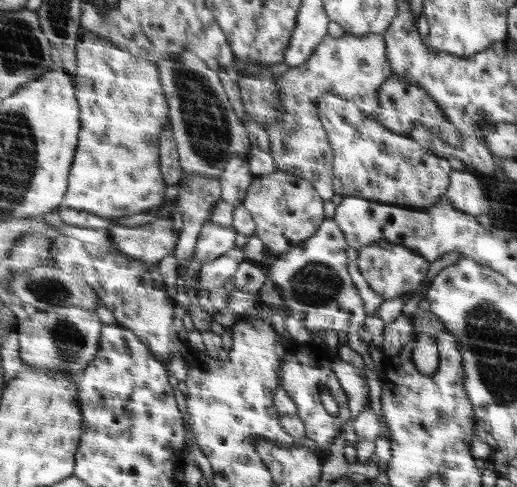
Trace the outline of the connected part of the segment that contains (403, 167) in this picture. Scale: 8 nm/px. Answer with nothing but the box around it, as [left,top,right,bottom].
[318,92,454,209]

